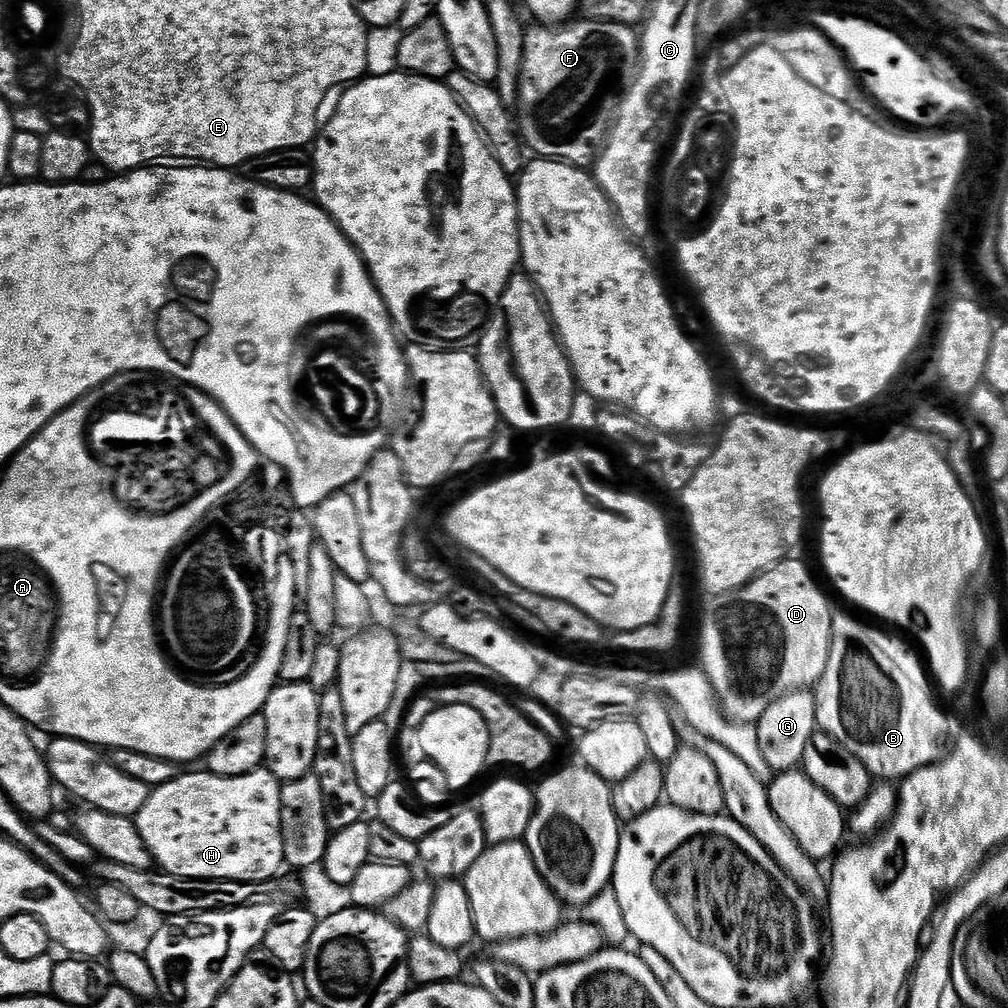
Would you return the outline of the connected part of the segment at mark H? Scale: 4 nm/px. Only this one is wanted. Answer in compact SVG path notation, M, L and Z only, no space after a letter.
M267 767L242 774L242 778L222 778L206 770L177 774L170 782L151 789L146 806L135 816L136 829L150 850L159 871L190 880L233 880L264 883L275 880L285 867L282 854L282 782Z

